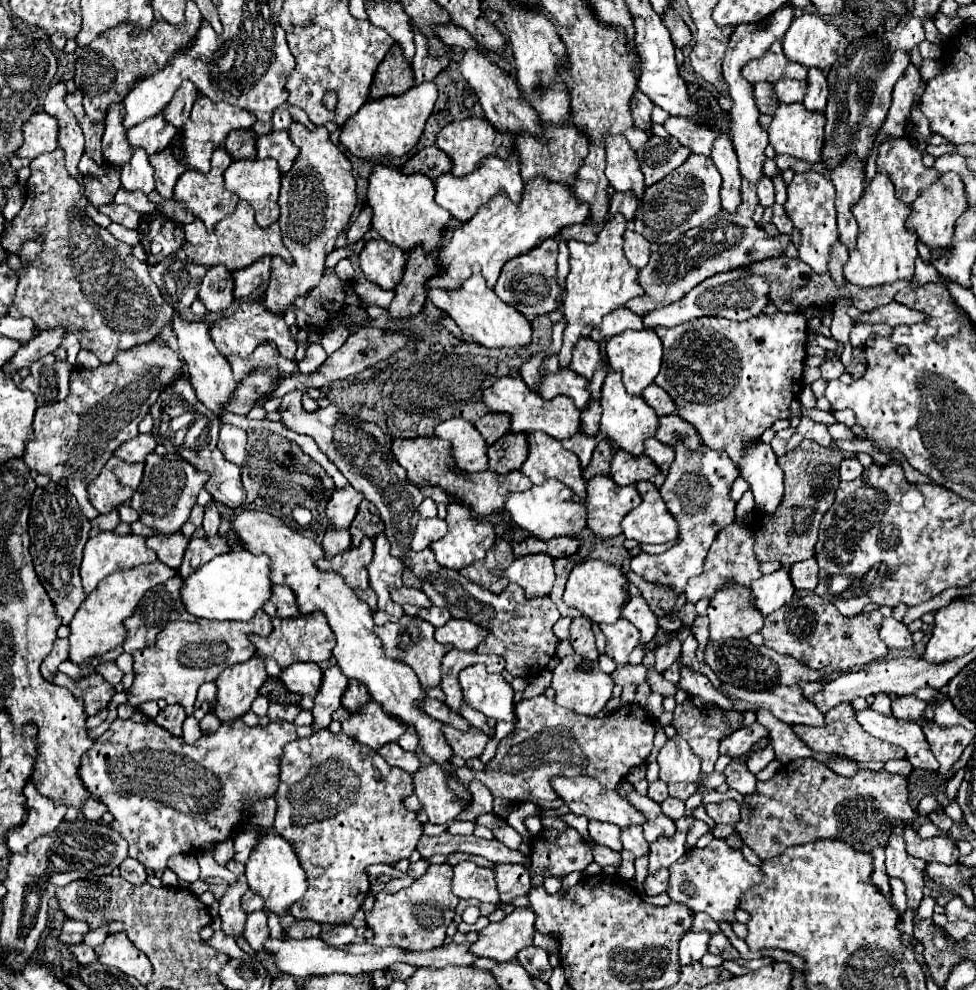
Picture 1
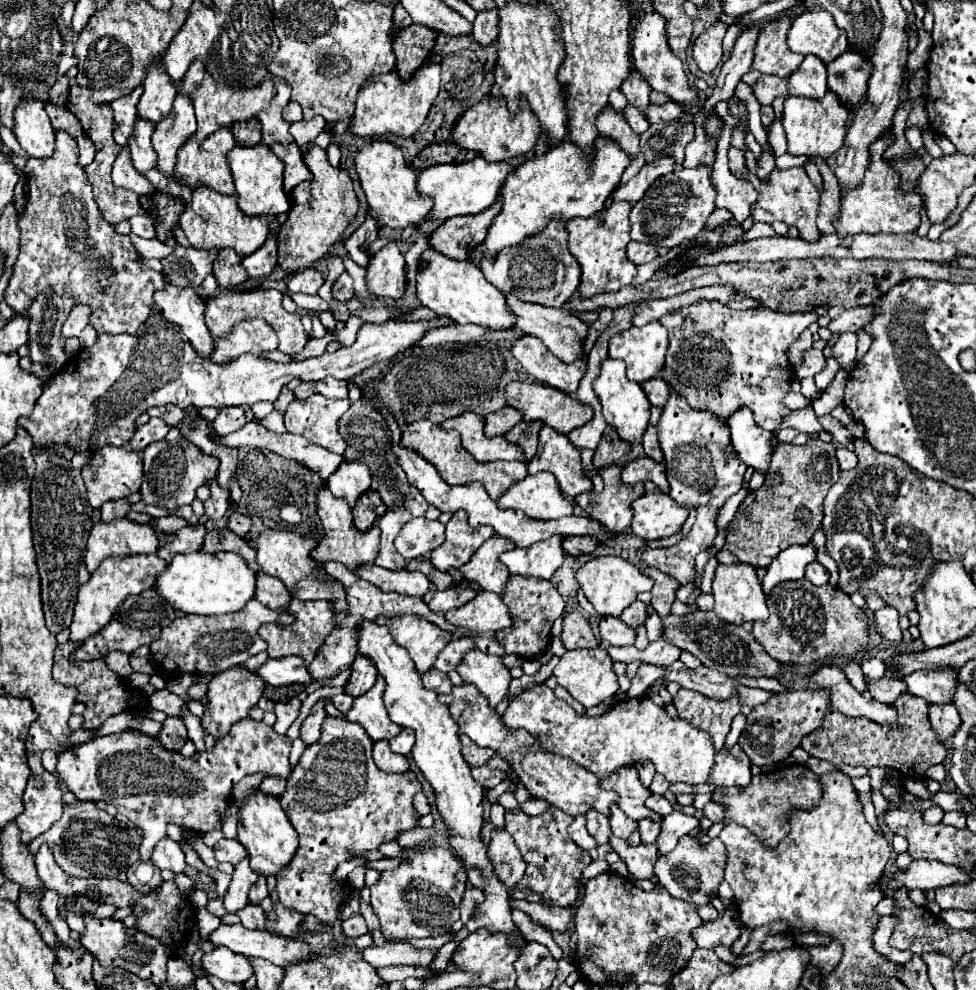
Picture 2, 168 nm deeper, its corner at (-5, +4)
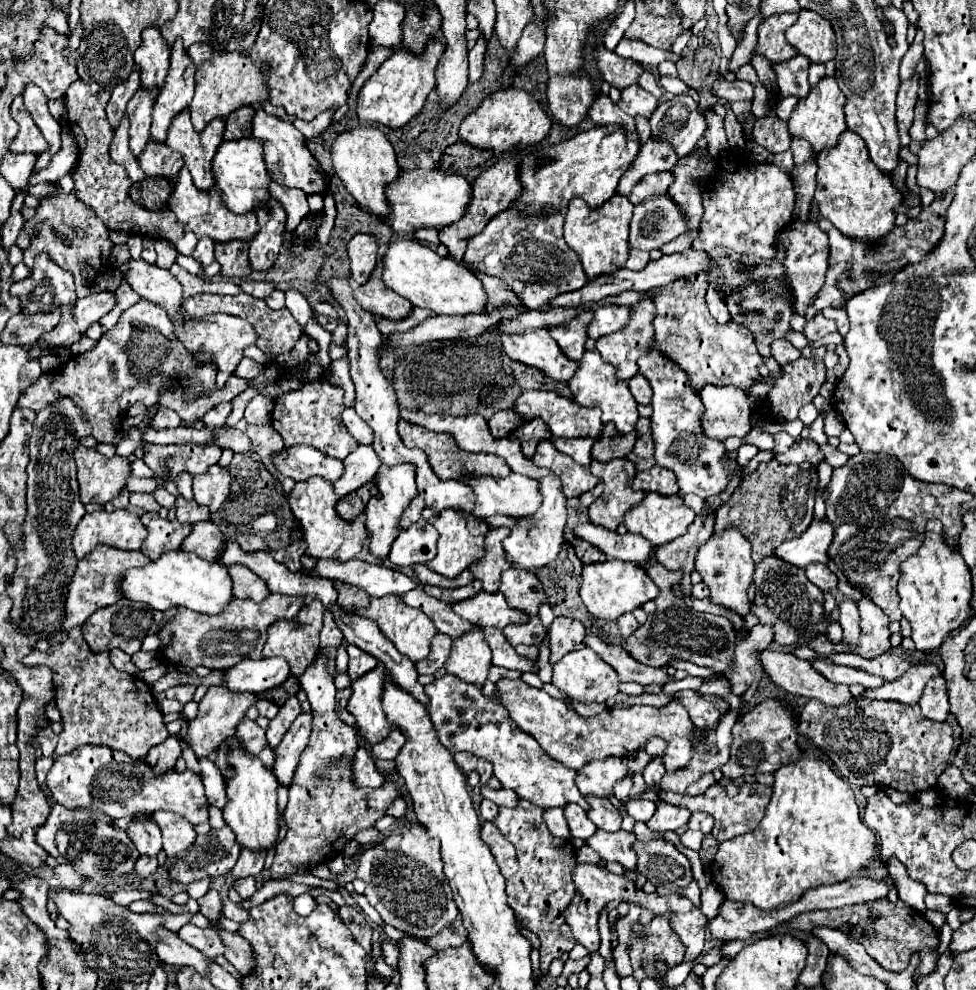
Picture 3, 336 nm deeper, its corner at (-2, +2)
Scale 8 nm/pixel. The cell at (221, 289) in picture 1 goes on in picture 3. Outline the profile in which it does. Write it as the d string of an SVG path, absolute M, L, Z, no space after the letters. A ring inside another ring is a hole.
M233 240L225 244L215 244L215 260L221 264L221 274L229 278L245 278L253 270L247 258L247 242Z

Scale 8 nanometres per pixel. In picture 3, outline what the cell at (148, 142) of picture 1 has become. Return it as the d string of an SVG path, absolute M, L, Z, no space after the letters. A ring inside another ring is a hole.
M157 28L143 30L143 42L135 52L135 64L141 72L141 86L161 90L169 70L169 48Z

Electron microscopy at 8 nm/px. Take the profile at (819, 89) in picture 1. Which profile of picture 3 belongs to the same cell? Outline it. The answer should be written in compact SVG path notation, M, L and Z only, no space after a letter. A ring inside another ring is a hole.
M797 54L789 62L781 62L773 66L777 72L777 84L779 84L781 98L787 98L787 96L805 98L809 94L811 90L811 84L807 80L809 64L811 64L809 58L805 58L803 54Z

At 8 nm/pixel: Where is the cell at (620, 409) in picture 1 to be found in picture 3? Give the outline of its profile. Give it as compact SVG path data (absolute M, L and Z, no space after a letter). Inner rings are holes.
M585 350L583 358L579 360L579 370L575 372L575 376L569 380L569 390L573 392L575 400L581 404L581 406L599 406L603 410L603 424L607 422L613 422L615 428L621 432L621 434L629 434L635 430L637 426L637 418L639 418L639 412L637 412L637 400L633 398L629 386L625 380L619 380L615 376L615 370L613 366L605 364L601 354L597 354L597 350Z

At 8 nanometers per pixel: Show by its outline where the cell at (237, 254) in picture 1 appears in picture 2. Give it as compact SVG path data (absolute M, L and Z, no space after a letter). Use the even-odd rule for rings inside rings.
M198 184L192 192L190 204L184 208L180 216L180 228L184 230L190 244L198 250L234 248L238 254L248 256L254 250L258 250L268 238L268 224L272 220L274 216L246 216L244 212L240 212L236 196L224 196L204 184Z

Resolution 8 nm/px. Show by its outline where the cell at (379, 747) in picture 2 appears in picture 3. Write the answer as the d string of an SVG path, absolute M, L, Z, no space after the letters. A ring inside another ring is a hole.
M359 746L355 760L353 760L353 776L355 776L355 784L357 786L383 786L387 776L381 774L375 766L375 760L371 756L371 752L365 746Z

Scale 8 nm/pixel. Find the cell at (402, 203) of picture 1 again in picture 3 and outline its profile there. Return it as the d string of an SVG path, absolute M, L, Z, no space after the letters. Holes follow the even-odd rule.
M369 126L343 132L331 146L331 158L333 158L333 168L337 176L341 178L349 194L357 200L357 204L365 208L371 216L385 218L385 214L389 212L389 200L385 198L385 186L393 184L399 178L397 154L391 142L387 140L387 136L381 130L369 128Z

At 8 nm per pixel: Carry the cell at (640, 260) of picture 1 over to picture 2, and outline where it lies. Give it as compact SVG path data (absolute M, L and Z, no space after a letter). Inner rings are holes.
M630 242L628 248L626 248L626 254L628 254L628 260L634 262L636 266L638 264L646 264L646 262L650 262L650 260L654 260L658 256L656 246L640 244L640 242Z

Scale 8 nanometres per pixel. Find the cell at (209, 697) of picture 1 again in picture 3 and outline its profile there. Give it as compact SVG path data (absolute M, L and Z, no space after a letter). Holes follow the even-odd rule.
M181 684L181 686L173 686L165 692L167 698L175 698L179 700L181 704L187 704L189 700L193 700L193 694L195 694L195 686L191 684Z

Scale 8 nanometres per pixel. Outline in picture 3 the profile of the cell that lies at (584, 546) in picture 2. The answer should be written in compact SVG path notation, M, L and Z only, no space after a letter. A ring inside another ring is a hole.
M571 538L569 542L575 548L577 558L585 562L583 582L581 582L581 600L593 616L601 620L617 620L621 614L639 608L641 604L645 604L647 600L653 600L659 594L659 588L647 576L643 566L633 562L621 562L621 560L605 560L605 554L601 554L601 550L597 550L595 546L591 546L589 542L581 538Z

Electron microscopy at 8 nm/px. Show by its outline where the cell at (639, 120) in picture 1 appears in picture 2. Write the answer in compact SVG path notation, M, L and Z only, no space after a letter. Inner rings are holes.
M632 68L628 80L624 80L624 84L620 86L620 90L628 98L628 102L634 104L638 110L644 108L644 104L650 102L650 98L648 98L650 86L644 80L644 76L640 76L640 72L636 72L636 68Z

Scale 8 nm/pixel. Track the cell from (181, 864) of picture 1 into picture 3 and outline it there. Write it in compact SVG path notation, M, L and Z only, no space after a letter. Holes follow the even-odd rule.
M145 820L145 822L131 822L127 826L127 834L129 838L133 840L133 844L137 846L137 850L145 856L151 856L151 858L157 858L159 852L163 850L163 844L161 844L161 830L157 824Z

